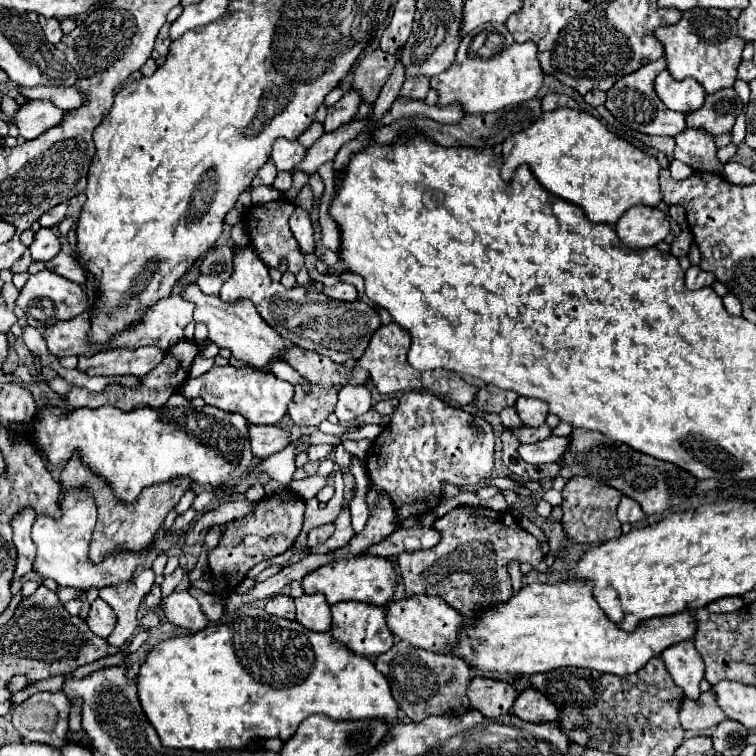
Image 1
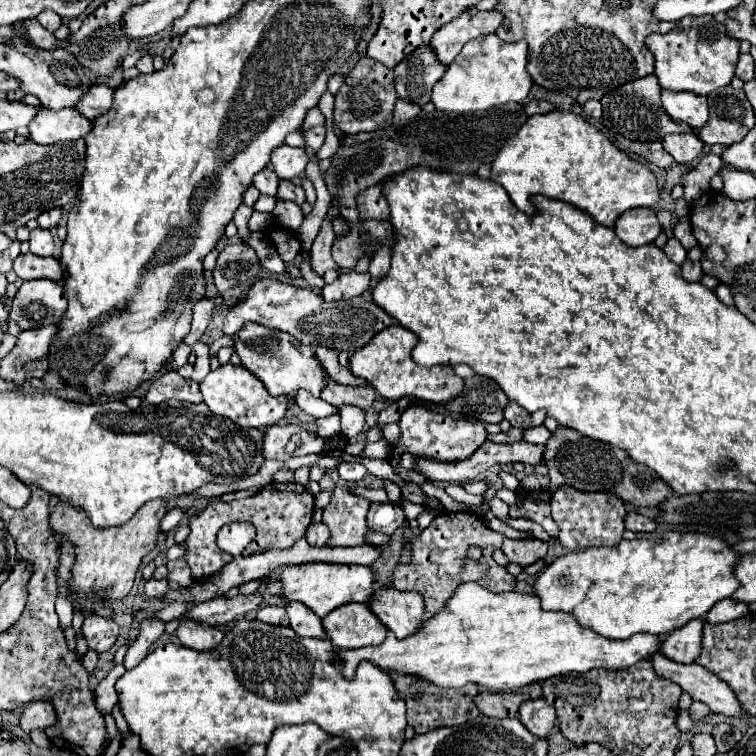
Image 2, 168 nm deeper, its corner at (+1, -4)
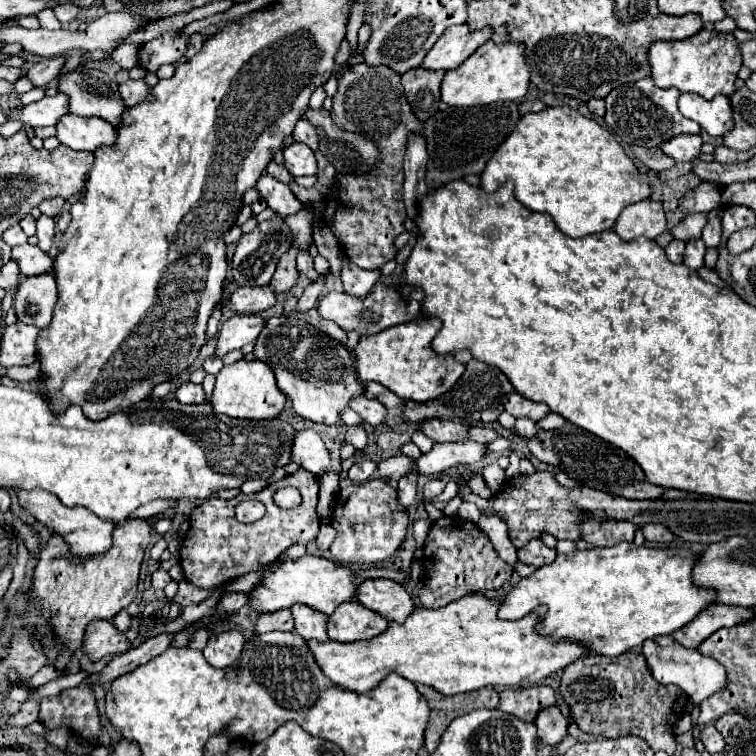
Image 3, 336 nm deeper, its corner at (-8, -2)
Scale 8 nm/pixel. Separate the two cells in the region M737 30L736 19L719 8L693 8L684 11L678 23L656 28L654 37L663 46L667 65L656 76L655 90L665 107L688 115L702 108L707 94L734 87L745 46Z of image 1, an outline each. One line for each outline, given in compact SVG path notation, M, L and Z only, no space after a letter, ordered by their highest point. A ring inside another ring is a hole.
M693 8L682 13L681 20L671 26L659 26L654 32L664 49L666 69L675 80L693 79L707 94L734 87L737 69L742 61L745 40L737 33L736 19L719 8Z
M665 69L656 76L655 90L665 107L685 115L700 110L707 96L697 80L675 80Z

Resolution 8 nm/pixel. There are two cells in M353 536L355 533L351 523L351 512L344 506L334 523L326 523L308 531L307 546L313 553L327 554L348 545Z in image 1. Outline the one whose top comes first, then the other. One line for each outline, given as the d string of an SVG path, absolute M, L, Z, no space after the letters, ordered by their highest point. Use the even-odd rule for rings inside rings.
M346 506L341 509L336 519L334 519L334 533L324 544L315 546L311 550L313 553L333 552L339 548L343 548L344 545L348 545L349 540L355 536L354 529L351 523L351 512Z
M326 523L310 529L310 531L308 531L307 546L312 549L315 546L324 544L324 542L326 542L326 540L332 536L334 529L335 526L333 523Z

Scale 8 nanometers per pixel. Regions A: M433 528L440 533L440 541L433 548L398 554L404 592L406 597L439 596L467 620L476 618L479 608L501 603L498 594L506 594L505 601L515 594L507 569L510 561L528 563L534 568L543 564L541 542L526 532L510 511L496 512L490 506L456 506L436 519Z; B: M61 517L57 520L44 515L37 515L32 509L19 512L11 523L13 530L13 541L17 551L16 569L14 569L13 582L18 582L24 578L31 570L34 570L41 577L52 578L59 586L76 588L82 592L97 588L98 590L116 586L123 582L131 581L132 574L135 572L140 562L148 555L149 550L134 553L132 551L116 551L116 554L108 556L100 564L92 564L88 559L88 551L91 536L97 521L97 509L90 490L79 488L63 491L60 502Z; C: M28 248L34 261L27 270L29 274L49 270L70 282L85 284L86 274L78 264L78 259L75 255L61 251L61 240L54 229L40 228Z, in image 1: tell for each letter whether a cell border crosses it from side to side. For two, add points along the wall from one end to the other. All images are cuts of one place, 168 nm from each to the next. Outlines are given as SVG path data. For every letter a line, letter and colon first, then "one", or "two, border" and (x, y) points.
A: one
B: two, border (37, 515), (30, 528), (30, 538), (36, 549), (33, 569)
C: two, border (61, 251), (50, 259), (34, 261)

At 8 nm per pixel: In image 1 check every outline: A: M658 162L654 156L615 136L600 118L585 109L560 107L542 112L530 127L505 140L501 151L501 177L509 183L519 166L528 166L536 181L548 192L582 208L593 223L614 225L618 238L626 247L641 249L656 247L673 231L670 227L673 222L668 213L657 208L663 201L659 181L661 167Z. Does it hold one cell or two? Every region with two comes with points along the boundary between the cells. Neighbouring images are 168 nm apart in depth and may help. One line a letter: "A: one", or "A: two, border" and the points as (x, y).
A: two, border (656, 207), (645, 204), (632, 205), (615, 222), (615, 225)

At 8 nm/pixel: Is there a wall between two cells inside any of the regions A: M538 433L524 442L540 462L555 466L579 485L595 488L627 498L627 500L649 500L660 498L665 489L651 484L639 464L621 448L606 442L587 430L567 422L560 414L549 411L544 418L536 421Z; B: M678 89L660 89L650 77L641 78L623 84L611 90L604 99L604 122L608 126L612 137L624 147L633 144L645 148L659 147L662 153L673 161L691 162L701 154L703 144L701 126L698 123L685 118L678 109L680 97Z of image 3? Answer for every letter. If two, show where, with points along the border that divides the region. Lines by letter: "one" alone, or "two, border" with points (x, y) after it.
A: two, border (567, 422), (555, 429), (538, 431)
B: two, border (699, 135), (681, 133), (662, 142), (658, 146)

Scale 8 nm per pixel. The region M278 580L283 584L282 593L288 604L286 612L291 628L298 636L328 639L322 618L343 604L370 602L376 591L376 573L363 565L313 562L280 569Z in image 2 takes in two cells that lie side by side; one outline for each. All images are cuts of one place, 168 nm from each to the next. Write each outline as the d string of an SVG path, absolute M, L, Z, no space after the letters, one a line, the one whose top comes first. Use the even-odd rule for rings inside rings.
M313 562L287 566L280 569L278 580L283 584L280 596L288 602L303 602L321 619L343 604L368 604L376 591L376 573L372 567L363 565Z
M288 602L286 612L289 616L289 626L298 636L328 639L321 617L303 602Z

